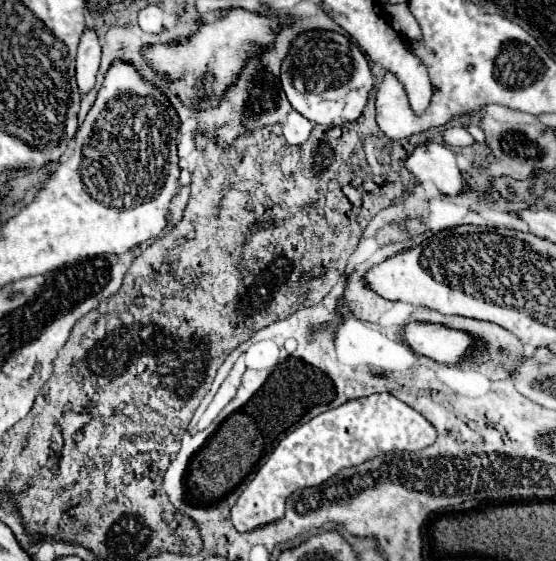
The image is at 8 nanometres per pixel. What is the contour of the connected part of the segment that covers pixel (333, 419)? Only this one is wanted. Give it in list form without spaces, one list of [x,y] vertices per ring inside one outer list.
[[[373,393],[365,399],[343,403],[341,407],[325,411],[297,427],[273,449],[233,505],[231,521],[237,531],[251,531],[283,517],[285,499],[293,491],[319,485],[341,469],[359,465],[379,453],[417,451],[429,447],[435,437],[437,433],[433,425],[423,415],[389,393]]]

